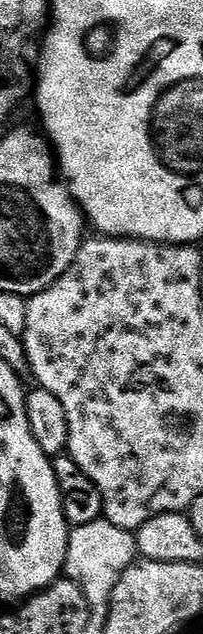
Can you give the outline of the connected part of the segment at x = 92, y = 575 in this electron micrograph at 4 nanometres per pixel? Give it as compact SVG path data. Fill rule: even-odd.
M104 518L88 522L79 528L71 528L64 576L65 579L76 582L86 595L86 605L90 608L91 617L110 616L110 599L116 590L116 582L120 582L137 556L138 541L135 533L120 526L112 526L112 522Z

